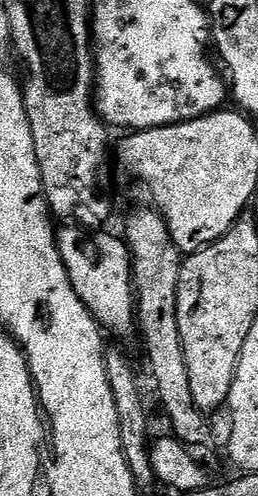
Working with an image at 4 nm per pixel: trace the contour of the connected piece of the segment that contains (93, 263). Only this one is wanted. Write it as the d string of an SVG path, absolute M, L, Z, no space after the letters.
M59 228L56 236L60 259L64 259L64 267L76 295L80 295L84 307L107 334L115 333L118 337L133 334L136 318L134 284L130 274L130 248L121 236L113 237L110 233L102 233L106 231L90 231L85 237L81 228L73 228Z

